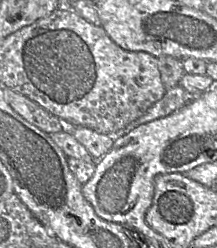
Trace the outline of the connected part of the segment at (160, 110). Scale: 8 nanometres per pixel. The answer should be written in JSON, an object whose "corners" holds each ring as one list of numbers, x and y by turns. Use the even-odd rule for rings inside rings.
{"corners":[[179,85,168,89,164,96,153,104,143,116,131,123,122,132,126,134,141,124,168,116,185,106,193,98,194,96,192,94]]}

